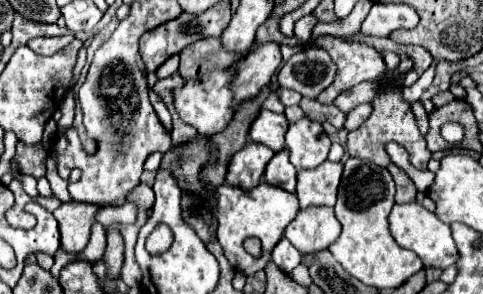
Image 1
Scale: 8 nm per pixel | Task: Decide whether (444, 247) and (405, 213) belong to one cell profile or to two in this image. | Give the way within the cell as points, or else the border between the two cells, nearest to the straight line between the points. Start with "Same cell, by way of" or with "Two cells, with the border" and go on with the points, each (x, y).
Same cell, by way of (433, 234)

